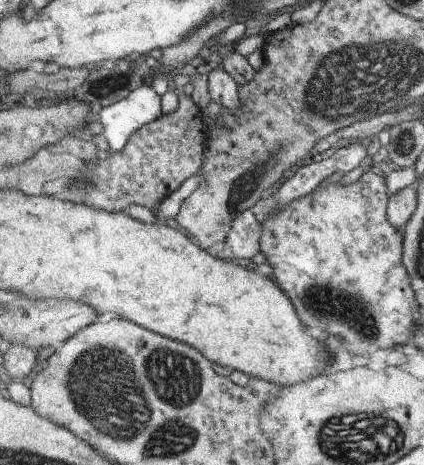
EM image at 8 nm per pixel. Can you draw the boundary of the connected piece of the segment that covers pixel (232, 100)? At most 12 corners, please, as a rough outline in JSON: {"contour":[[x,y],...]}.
{"contour":[[220,64],[208,73],[214,103],[241,114],[239,83]]}

